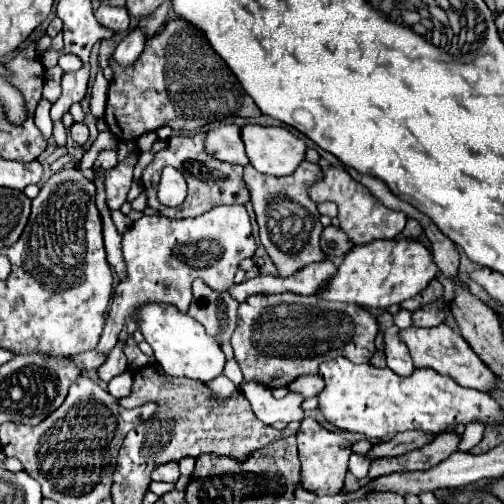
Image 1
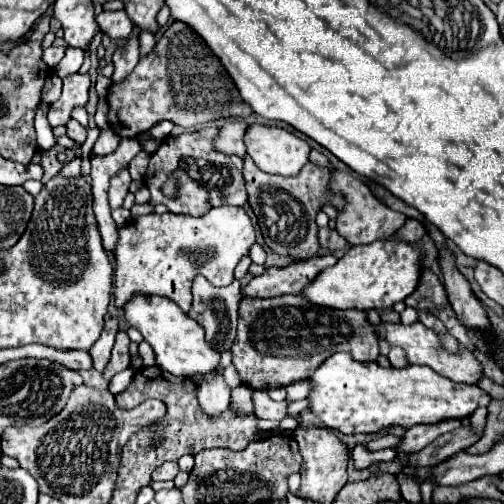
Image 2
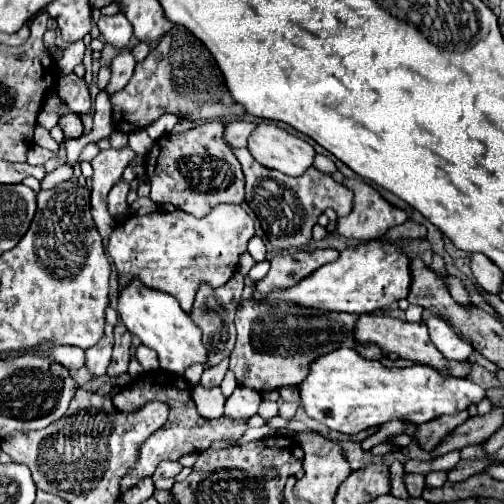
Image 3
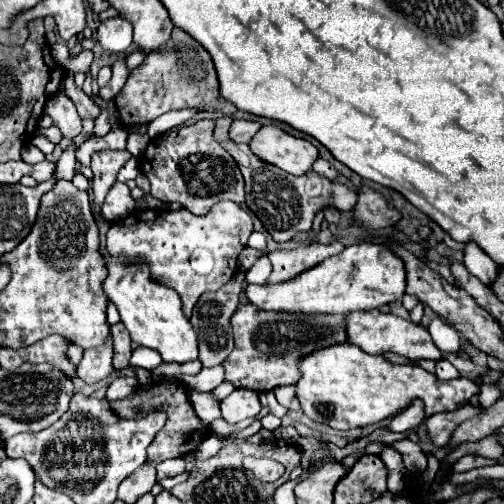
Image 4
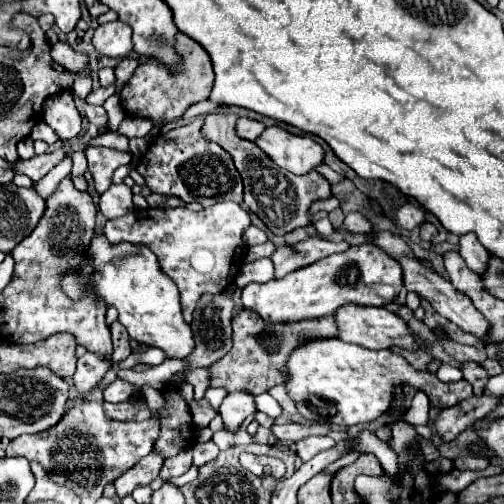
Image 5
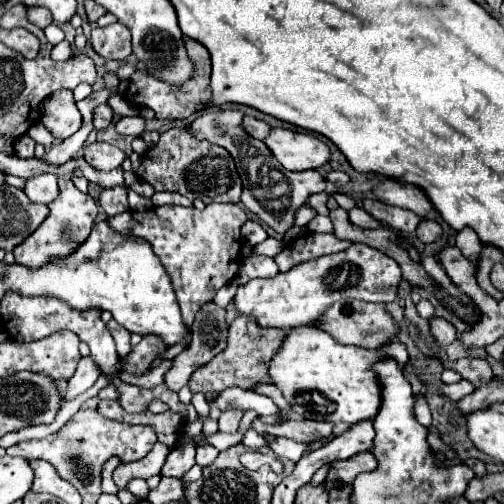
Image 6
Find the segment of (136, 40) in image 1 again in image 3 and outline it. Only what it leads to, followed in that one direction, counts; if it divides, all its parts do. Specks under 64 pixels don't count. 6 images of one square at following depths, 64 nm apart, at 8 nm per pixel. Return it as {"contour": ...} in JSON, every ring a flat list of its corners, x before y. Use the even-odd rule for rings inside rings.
{"contour":[[128,48,122,50,122,54,118,54,110,64,112,78,110,78,108,86,104,88,104,92,110,96,112,92,118,92,120,88,124,88,134,72,134,66,136,66,136,62,134,62,134,56,130,54,130,50]]}

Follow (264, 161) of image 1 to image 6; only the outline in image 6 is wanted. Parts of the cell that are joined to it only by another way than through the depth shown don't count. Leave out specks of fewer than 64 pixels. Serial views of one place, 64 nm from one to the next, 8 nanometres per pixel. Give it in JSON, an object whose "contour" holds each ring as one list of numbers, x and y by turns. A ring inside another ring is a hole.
{"contour":[[274,128,264,142,272,150,276,160,288,170,320,168,330,162,330,148,322,140,306,132]]}

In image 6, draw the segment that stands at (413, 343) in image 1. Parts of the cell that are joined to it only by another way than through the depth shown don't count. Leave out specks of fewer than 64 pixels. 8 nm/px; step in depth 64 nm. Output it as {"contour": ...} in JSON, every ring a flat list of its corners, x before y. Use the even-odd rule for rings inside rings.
{"contour":[[338,300,316,322,340,344,352,344,352,346,362,346,362,348,380,348,382,344,390,342,390,338,398,332,398,326,388,316,384,304,372,304,372,302,362,302,362,300]]}

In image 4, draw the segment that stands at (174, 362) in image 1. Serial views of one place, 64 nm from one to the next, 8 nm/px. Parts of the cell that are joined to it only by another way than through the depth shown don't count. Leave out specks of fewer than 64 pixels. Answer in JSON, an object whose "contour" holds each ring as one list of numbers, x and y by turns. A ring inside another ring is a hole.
{"contour":[[100,250,104,256,104,264,108,276,102,284,104,294,110,302,116,304,124,326,130,332,132,342,138,346,148,346,160,352,164,362,188,362,198,358,198,336,190,324,190,320,182,314,180,296,174,288,152,280,148,262,142,260,138,264,126,262,126,256,112,256]]}

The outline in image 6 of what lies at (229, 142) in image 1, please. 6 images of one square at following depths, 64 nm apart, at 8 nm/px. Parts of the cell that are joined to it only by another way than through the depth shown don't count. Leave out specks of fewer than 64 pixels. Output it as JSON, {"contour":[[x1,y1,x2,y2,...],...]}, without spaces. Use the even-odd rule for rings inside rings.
{"contour":[[246,116,246,118,244,118,244,130,246,130,250,136,256,136,258,140,264,140,272,128,270,128,264,120]]}

